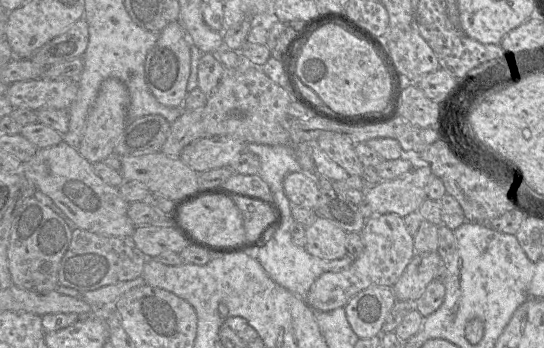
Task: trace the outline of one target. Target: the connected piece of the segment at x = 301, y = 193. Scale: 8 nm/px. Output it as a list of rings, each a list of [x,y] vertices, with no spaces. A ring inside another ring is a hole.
[[[298,171],[288,174],[283,180],[283,190],[292,206],[306,207],[314,209],[319,199],[319,180],[320,174],[315,172]]]

